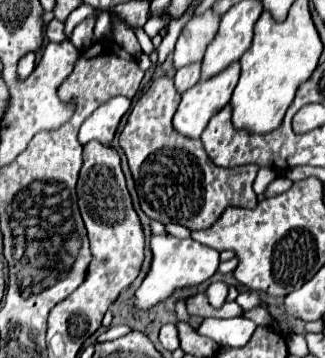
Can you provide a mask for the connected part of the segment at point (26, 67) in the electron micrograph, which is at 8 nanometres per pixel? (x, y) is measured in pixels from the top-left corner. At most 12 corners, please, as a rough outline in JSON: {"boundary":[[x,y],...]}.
{"boundary":[[35,53],[18,63],[18,75],[27,78],[36,66]]}

